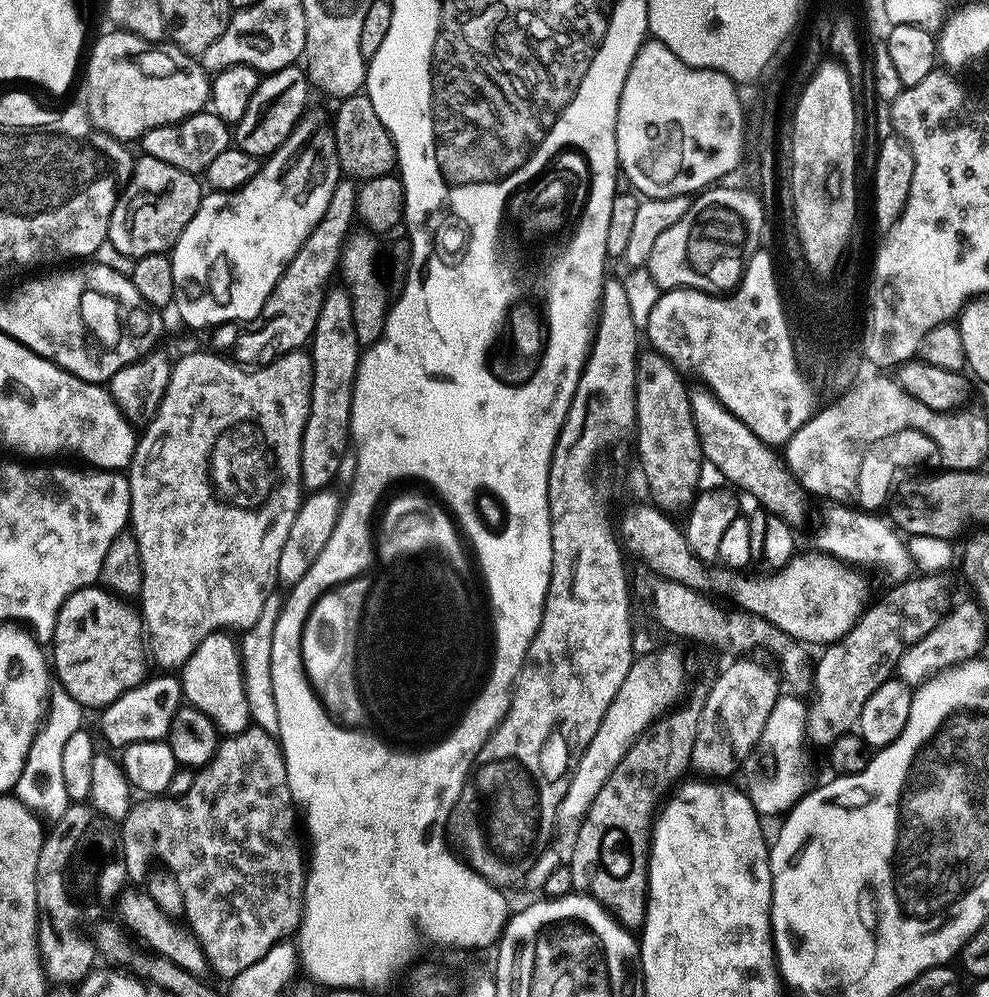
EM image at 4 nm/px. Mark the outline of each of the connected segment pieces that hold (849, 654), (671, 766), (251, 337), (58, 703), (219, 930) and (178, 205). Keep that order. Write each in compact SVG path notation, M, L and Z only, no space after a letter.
M916 574L891 586L892 589L880 601L869 603L859 622L833 644L827 645L820 656L820 661L814 664L814 695L808 704L808 739L813 745L827 746L833 744L840 736L853 731L860 723L862 706L866 698L887 680L893 679L897 664L903 656L905 647L918 642L924 635L930 633L950 611L954 604L952 588L948 585L948 576L944 574Z
M679 708L655 720L626 750L626 758L614 766L602 790L598 790L598 798L594 798L590 810L579 821L576 845L572 848L573 889L593 896L629 930L644 926L648 905L648 849L654 817L662 804L660 796L667 797L685 779L684 771L689 771L691 750L698 734L697 709Z
M341 179L330 198L330 206L326 206L326 214L322 214L310 238L306 238L296 257L286 266L270 298L266 298L262 310L253 320L247 321L243 326L218 324L211 329L213 344L211 347L217 353L228 354L232 348L230 356L235 363L241 366L259 366L277 360L288 352L303 349L311 341L312 331L316 329L318 322L318 314L322 310L324 295L328 293L337 275L340 254L344 250L345 239L353 227L352 220L354 222L357 219L357 191L357 185L351 179Z
M53 687L48 693L45 717L41 723L38 740L32 744L24 763L22 774L16 783L14 794L29 809L43 819L55 821L60 811L70 804L66 794L66 782L62 782L62 750L70 738L70 734L81 731L85 727L86 710L66 690Z
M249 726L237 736L224 736L216 745L216 753L210 758L210 762L197 771L194 778L194 786L186 790L181 796L169 796L156 794L151 798L140 798L133 803L132 809L126 814L126 818L119 825L120 846L124 854L127 879L143 881L149 875L153 867L152 859L157 856L163 867L172 873L172 877L178 882L184 899L183 919L190 929L200 948L204 952L204 959L208 961L209 969L220 976L231 978L242 974L246 966L254 966L258 958L262 958L273 948L275 944L287 941L299 929L300 914L304 911L304 877L306 875L306 852L300 849L300 840L296 837L296 824L298 828L298 809L290 794L288 775L286 774L286 762L284 752L280 749L279 739L273 733L255 726Z
M141 155L133 163L132 176L116 197L107 241L133 258L167 253L178 242L182 230L186 230L186 222L190 222L198 210L202 195L199 183L201 181L193 173L178 170L178 166L170 166L158 158Z

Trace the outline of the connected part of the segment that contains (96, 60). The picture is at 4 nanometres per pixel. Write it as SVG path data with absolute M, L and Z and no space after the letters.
M107 31L93 44L91 41L90 51L86 56L86 67L82 72L82 80L84 76L82 104L88 117L92 119L92 127L121 142L129 142L128 140L136 142L150 130L167 124L179 124L181 120L205 111L210 100L210 76L197 57L188 55L171 42L151 44L129 32Z

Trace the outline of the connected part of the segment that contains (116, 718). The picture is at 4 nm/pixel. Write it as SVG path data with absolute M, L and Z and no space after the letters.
M149 675L144 683L126 690L114 702L110 702L99 713L100 732L108 744L113 744L116 750L123 750L127 744L134 742L150 742L163 740L170 730L170 722L174 722L174 714L182 703L180 682L175 675Z

